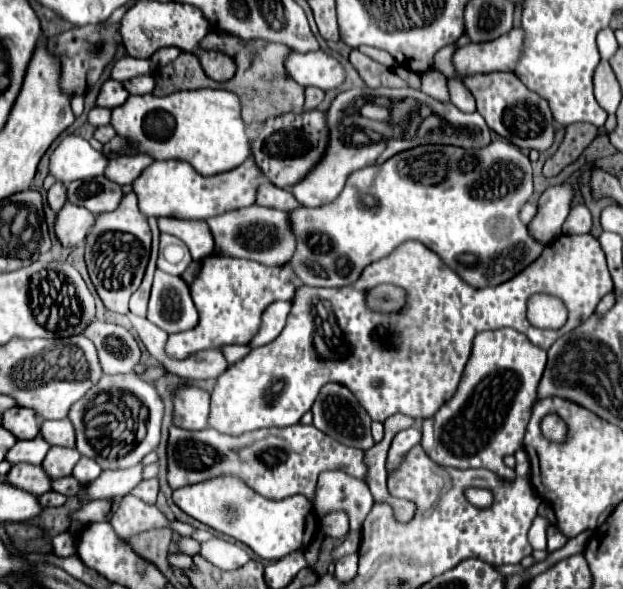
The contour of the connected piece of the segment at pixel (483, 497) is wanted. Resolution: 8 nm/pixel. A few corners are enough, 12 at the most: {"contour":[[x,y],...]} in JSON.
{"contour":[[466,490],[476,506],[490,506],[490,490]]}

